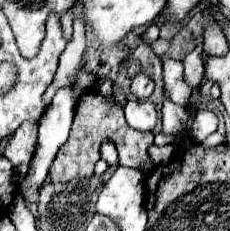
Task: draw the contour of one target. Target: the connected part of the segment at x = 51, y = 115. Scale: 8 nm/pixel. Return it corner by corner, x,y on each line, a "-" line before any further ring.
59,89
53,97
53,103
49,105
43,119
39,121
37,151
29,163
29,173
21,183
21,195
27,203
37,205
39,189
45,183
45,177
49,173
49,167
59,147
69,137
71,123
73,123
73,103
71,103
69,89

